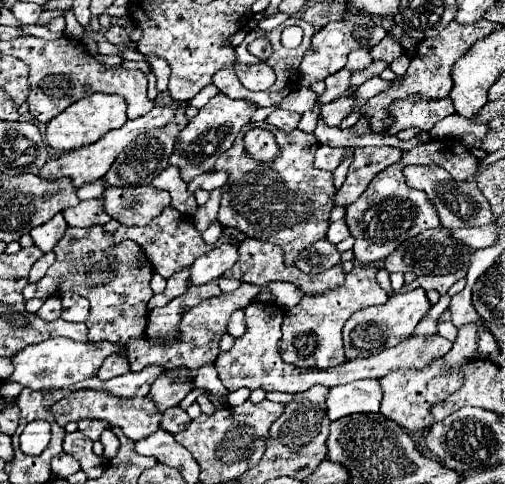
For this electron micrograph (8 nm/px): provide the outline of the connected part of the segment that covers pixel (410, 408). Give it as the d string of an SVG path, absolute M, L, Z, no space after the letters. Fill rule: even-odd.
M463 325L457 333L457 339L455 339L451 351L441 361L435 361L427 369L419 369L419 371L399 369L381 379L381 389L383 389L381 413L407 431L429 429L435 423L435 419L431 417L431 407L435 403L443 401L447 395L455 393L463 385L463 373L459 367L465 361L473 359L475 353L477 353L477 327Z

